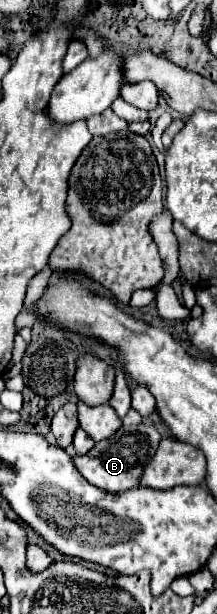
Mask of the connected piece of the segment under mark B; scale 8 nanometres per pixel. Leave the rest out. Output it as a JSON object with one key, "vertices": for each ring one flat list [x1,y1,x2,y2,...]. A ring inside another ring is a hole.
{"vertices":[[142,423,138,427,124,425,114,437,96,443,94,449,88,451,86,455,72,455,72,459,74,459,76,469,88,483,92,483,108,493,122,493,122,491,128,491,138,485,144,465,156,453,160,439,162,439,162,435,158,433,156,425,152,425,152,423]]}

